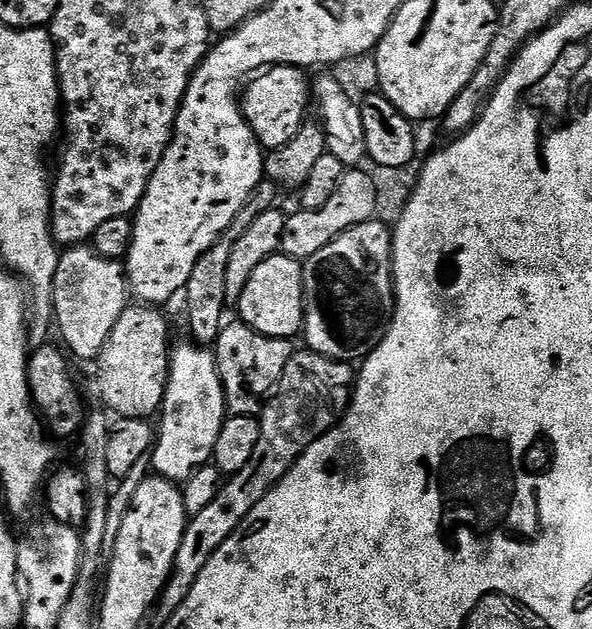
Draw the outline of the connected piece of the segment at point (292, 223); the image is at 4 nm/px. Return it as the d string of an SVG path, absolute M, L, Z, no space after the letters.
M350 168L339 183L339 191L331 195L328 203L318 209L301 209L297 213L289 213L285 218L283 239L280 252L286 257L304 259L315 255L315 251L323 251L327 243L331 243L343 231L355 227L359 223L367 223L378 216L375 209L375 186L371 175L361 168Z

